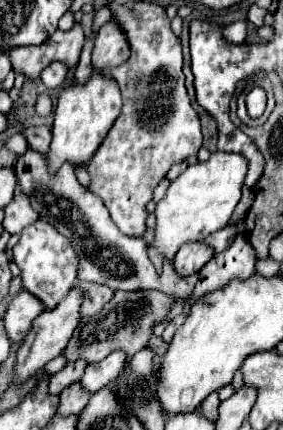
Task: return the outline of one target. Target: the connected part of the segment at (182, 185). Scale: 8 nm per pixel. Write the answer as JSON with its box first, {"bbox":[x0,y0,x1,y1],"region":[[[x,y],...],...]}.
{"bbox":[149,151,247,273],"region":[[[215,151],[215,153],[211,153],[211,157],[207,161],[203,161],[203,163],[197,161],[195,165],[189,165],[185,169],[185,173],[181,173],[175,181],[169,183],[165,197],[161,201],[157,201],[157,207],[155,207],[155,239],[149,243],[149,257],[153,257],[151,261],[155,263],[159,273],[163,269],[163,263],[173,261],[175,253],[179,251],[179,247],[183,243],[203,241],[207,235],[211,235],[211,233],[229,225],[233,209],[241,199],[241,187],[243,187],[245,173],[247,173],[245,157],[239,157],[237,153]]]}

